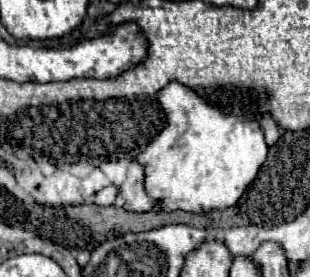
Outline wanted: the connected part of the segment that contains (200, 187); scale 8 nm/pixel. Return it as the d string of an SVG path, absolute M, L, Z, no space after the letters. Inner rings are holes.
M170 82L166 88L162 88L158 92L158 100L166 112L168 126L138 156L138 162L144 164L146 168L146 192L158 200L158 206L154 210L164 210L164 212L186 210L186 212L202 214L208 210L234 206L244 194L244 190L250 186L254 176L258 176L268 156L268 146L264 142L260 124L244 122L244 118L240 116L222 114L218 106L210 106L194 90L178 82Z

